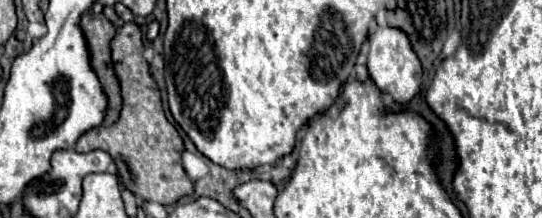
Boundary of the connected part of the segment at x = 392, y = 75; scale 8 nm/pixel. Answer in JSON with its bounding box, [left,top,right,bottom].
[368,25,422,103]

